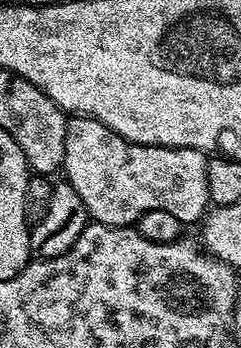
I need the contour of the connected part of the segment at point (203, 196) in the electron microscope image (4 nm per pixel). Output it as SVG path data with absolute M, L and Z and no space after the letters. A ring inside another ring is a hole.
M80 117L80 118L79 118L79 119L78 119L78 120L75 120L75 121L72 121L72 122L71 122L71 123L70 123L70 125L68 125L68 127L67 127L67 131L66 131L66 132L65 132L65 160L64 160L64 161L63 161L63 169L62 169L62 173L63 173L63 174L64 174L64 175L65 175L65 180L66 180L66 182L67 182L67 183L68 183L68 184L70 184L70 185L71 185L71 187L73 187L73 189L74 189L74 190L76 190L76 192L77 192L77 196L81 196L81 201L83 201L83 202L84 202L84 203L85 203L85 208L86 208L86 209L87 209L87 213L88 213L88 215L90 215L90 217L91 217L91 218L92 218L92 219L94 219L94 221L96 221L96 222L99 222L99 223L101 223L101 224L102 224L102 225L103 225L103 226L129 226L129 227L134 227L134 226L135 226L135 225L136 225L136 222L137 222L137 218L136 218L136 215L141 215L141 214L144 214L144 213L145 213L145 212L153 212L153 211L154 211L154 210L160 210L160 211L161 211L161 212L169 212L169 213L170 213L170 214L172 214L172 216L177 216L177 220L181 220L181 221L182 221L182 222L184 222L184 223L185 223L185 224L191 224L191 222L195 222L195 221L196 221L196 222L195 222L195 223L198 223L198 222L199 222L199 221L200 221L200 219L202 219L202 218L203 218L203 217L204 217L204 215L206 215L206 214L207 214L207 213L208 213L208 210L209 210L209 180L208 180L208 179L207 179L207 163L208 163L208 161L209 161L209 158L208 158L208 155L207 155L207 154L206 154L206 153L204 153L204 151L201 151L201 150L194 150L194 149L193 149L193 148L173 148L173 147L172 147L172 146L146 146L146 145L145 145L145 144L137 144L137 143L136 143L136 142L130 142L130 141L129 141L129 140L125 140L125 139L124 139L124 138L123 138L123 137L121 137L121 135L119 135L119 134L118 134L118 133L117 133L117 132L113 132L113 131L112 131L112 130L110 130L110 128L109 128L109 127L107 127L107 126L106 126L106 125L105 125L105 124L101 124L101 123L100 123L100 122L98 122L98 121L97 121L97 120L93 120L93 119L92 119L92 118L84 118L84 117ZM122 194L123 194L123 202L124 202L124 204L125 204L125 205L127 205L127 206L131 206L131 205L133 205L133 204L134 204L134 202L135 202L135 211L134 211L134 213L135 213L135 214L136 214L136 215L135 215L135 214L134 214L134 213L133 213L133 214L132 214L132 215L131 215L131 214L127 214L127 215L123 215L123 214L107 214L107 209L109 209L109 208L110 208L110 206L111 206L111 202L115 202L115 201L117 201L117 200L118 200L118 198L119 198L119 197L121 197L121 196L122 196Z

